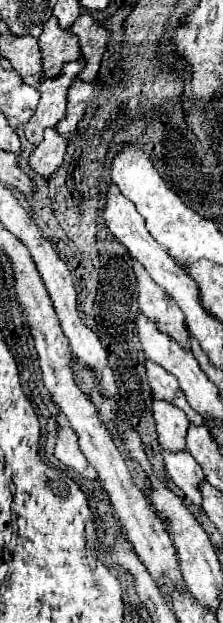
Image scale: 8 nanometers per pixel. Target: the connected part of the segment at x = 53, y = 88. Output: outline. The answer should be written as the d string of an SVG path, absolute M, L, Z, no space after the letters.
M84 59L68 63L62 67L60 75L46 79L38 89L42 93L36 115L26 123L26 137L30 143L38 145L44 137L44 129L54 127L60 117L64 117L64 101L68 101L68 85L78 77Z

